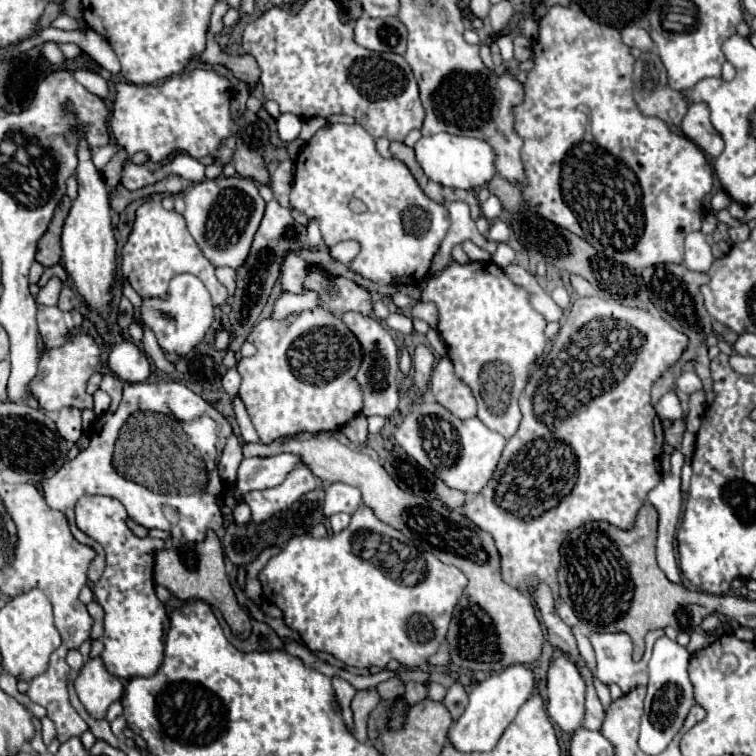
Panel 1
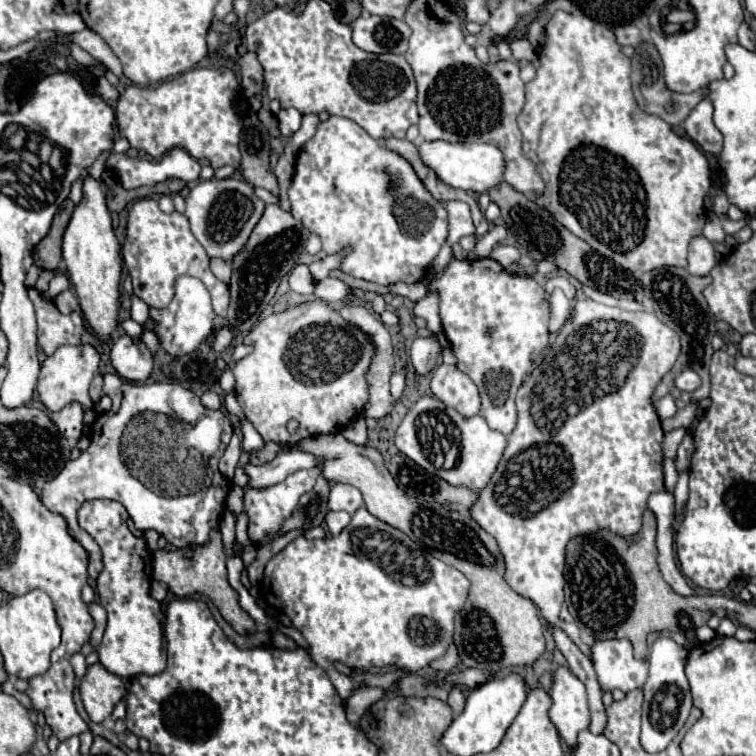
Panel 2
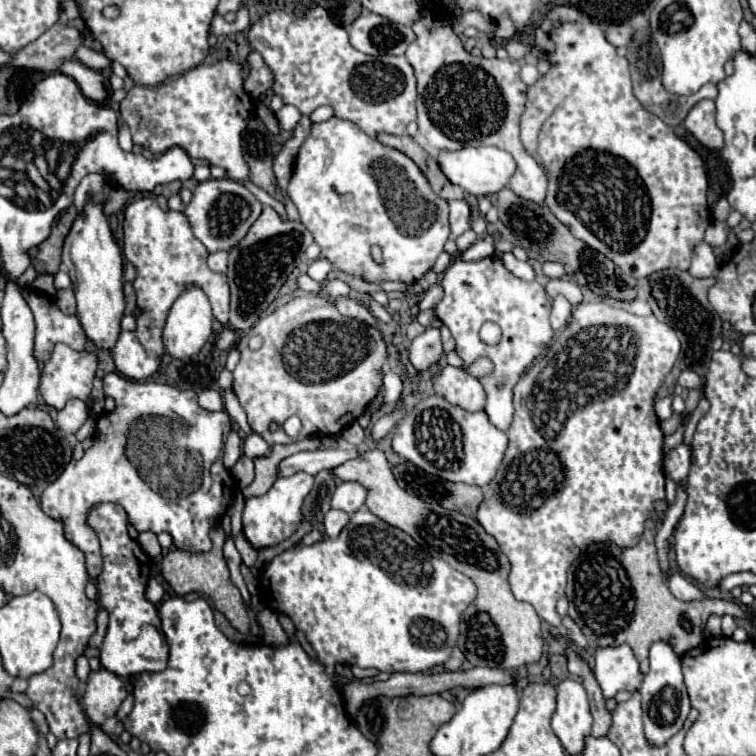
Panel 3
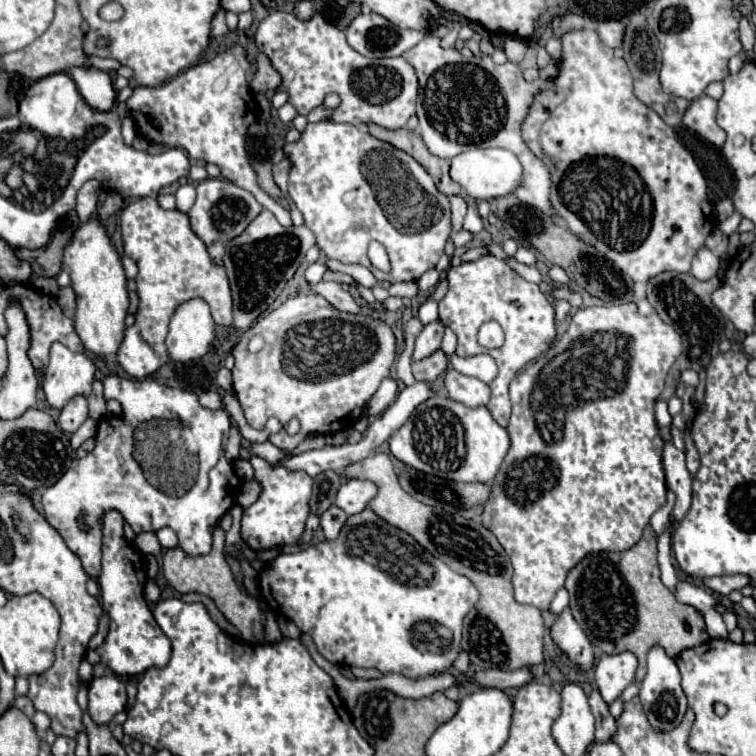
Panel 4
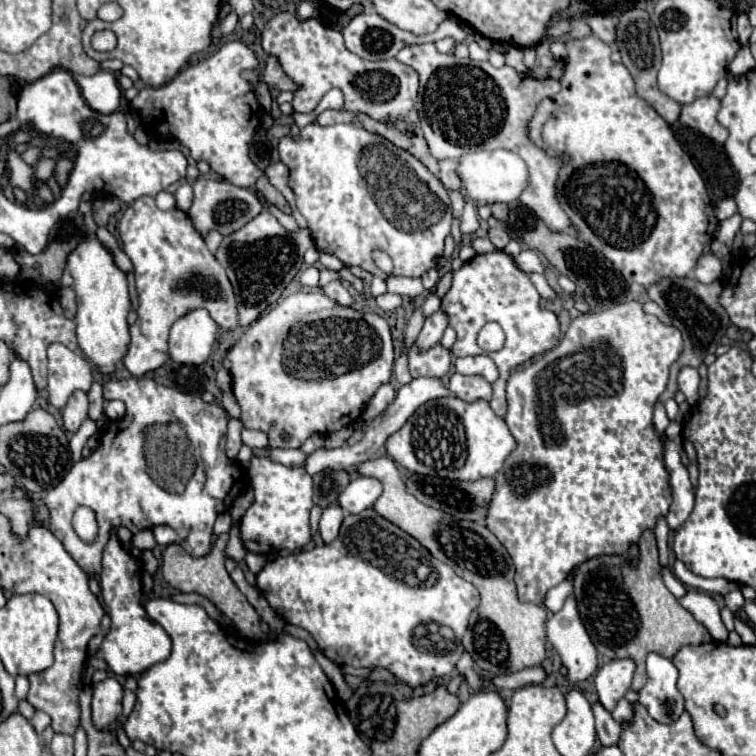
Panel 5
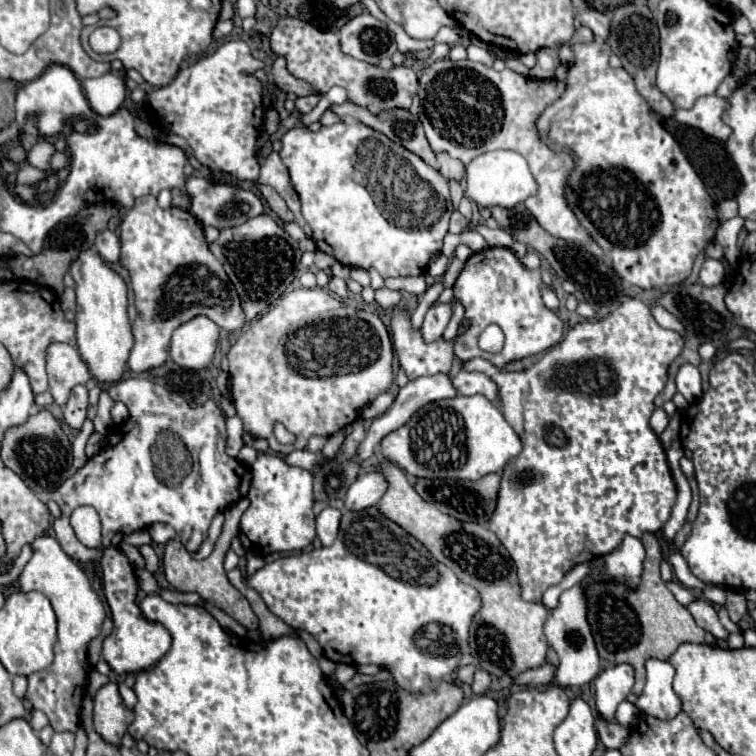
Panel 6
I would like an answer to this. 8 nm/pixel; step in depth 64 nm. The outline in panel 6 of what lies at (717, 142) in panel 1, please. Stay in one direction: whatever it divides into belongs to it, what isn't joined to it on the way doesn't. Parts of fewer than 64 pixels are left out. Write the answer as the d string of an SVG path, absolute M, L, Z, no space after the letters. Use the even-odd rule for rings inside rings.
M712 94L712 96L698 98L696 104L690 110L676 108L674 114L672 114L672 118L676 122L680 122L680 124L698 128L704 134L714 136L714 138L718 138L718 140L724 142L732 134L730 126L724 124L724 120L722 120L724 110L728 110L728 100Z

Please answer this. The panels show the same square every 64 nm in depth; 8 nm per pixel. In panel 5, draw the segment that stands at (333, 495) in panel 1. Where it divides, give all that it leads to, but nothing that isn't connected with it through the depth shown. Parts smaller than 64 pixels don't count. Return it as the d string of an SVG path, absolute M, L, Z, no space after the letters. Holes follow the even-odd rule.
M356 476L340 494L340 506L350 514L360 514L366 508L372 508L382 494L382 482L370 476Z

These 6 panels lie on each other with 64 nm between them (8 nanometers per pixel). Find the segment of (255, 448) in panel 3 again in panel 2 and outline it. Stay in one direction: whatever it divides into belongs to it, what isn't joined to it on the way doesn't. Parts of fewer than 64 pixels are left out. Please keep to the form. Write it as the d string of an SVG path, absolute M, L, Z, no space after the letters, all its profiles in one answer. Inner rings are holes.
M244 418L241 420L241 431L243 435L242 450L244 452L254 452L254 450L260 450L264 446L264 440L260 438L260 434L254 430L252 424Z

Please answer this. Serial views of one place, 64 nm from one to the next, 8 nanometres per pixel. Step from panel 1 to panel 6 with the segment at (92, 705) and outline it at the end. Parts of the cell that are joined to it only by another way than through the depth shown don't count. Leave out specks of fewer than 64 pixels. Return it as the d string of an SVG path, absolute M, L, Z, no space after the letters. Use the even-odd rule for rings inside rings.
M106 684L94 698L94 730L112 746L122 746L122 736L132 724L134 712L122 706L116 684Z

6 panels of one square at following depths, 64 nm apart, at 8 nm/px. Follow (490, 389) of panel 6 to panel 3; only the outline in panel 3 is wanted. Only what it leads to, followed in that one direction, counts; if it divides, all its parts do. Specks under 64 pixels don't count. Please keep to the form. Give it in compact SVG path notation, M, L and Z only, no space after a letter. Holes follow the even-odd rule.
M444 366L438 372L438 376L434 378L434 390L450 404L460 406L468 412L482 410L486 402L486 394L480 380L454 366Z

